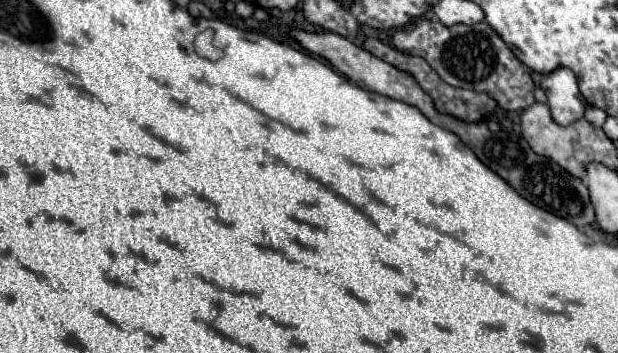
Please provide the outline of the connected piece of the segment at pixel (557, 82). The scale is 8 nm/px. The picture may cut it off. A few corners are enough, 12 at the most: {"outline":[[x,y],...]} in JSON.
{"outline":[[571,69],[543,77],[551,117],[571,125],[585,113],[585,99]]}

